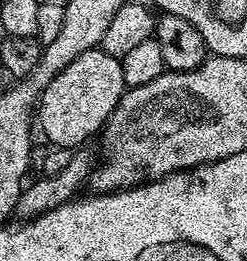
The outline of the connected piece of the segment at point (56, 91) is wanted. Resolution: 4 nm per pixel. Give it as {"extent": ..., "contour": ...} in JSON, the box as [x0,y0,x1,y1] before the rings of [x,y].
{"extent":[37,49,125,149],"contour":[[[96,49],[89,53],[81,53],[77,61],[65,65],[53,81],[39,96],[37,104],[37,127],[43,130],[48,144],[56,147],[79,149],[86,139],[100,134],[107,125],[107,118],[119,103],[125,90],[123,82],[123,64],[120,56]]]}

